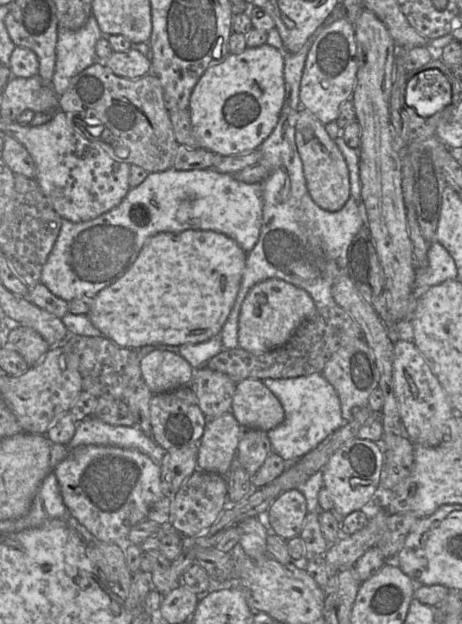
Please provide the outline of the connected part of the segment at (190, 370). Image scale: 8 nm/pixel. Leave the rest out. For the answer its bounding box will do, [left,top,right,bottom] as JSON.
[142,349,195,393]

